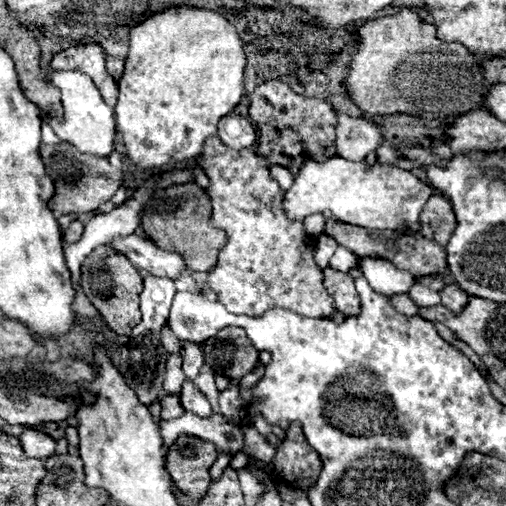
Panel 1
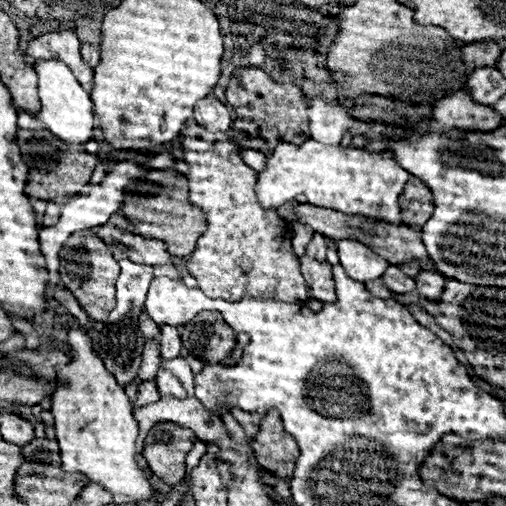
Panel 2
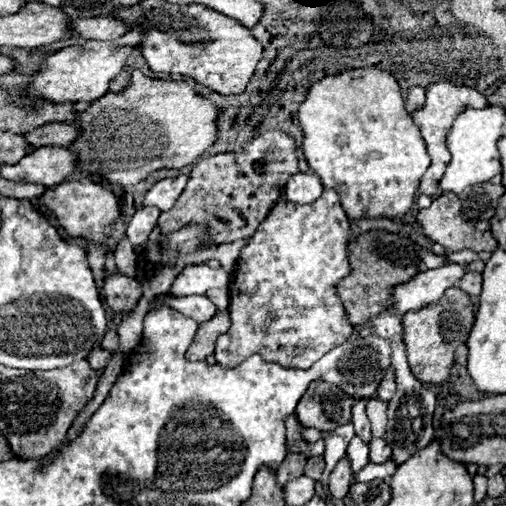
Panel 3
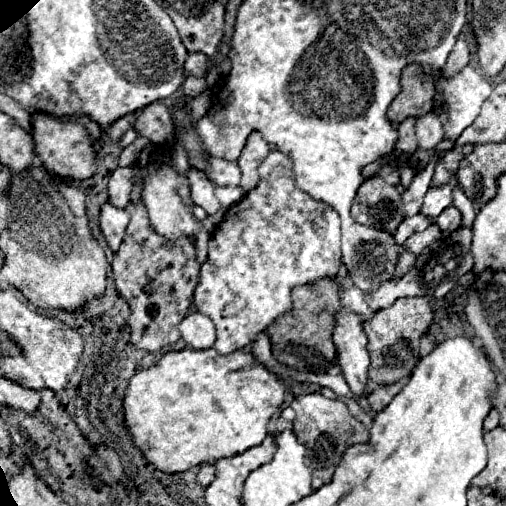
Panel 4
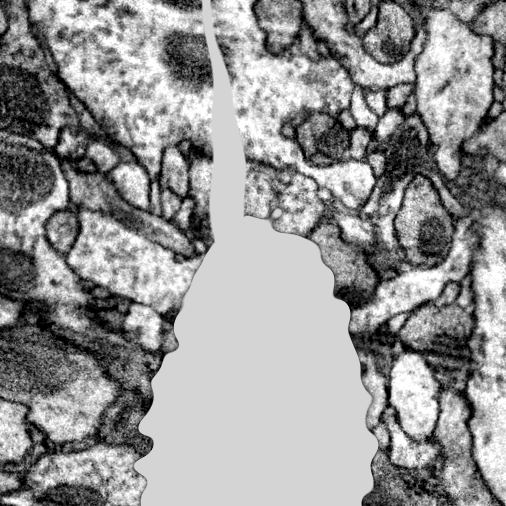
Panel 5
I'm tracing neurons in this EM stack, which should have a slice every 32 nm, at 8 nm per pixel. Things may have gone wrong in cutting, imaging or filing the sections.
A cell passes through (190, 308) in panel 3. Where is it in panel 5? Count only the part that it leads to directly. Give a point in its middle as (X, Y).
(171, 202)

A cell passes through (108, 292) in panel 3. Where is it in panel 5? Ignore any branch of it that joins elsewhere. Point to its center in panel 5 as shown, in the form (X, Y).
(61, 229)

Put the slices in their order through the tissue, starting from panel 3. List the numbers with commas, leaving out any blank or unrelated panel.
3, 4, 1, 2, 5

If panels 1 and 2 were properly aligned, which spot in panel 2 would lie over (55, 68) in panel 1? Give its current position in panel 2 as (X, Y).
(30, 54)

